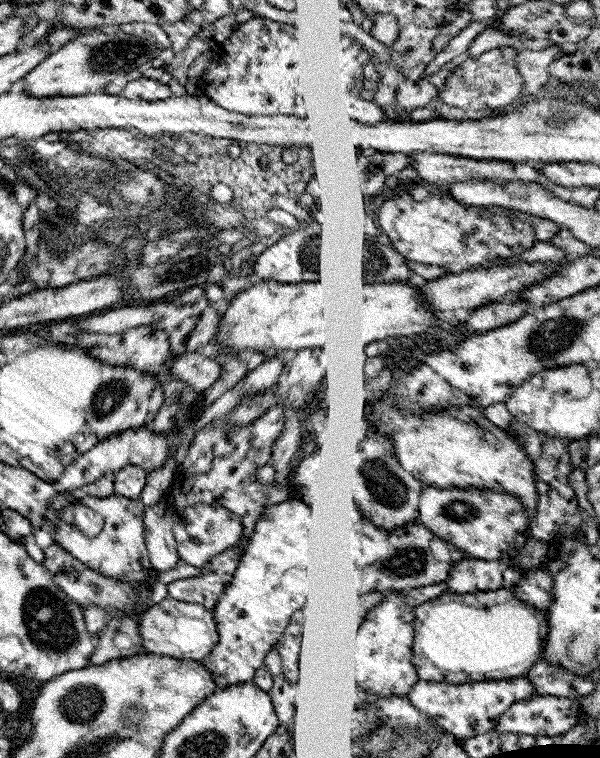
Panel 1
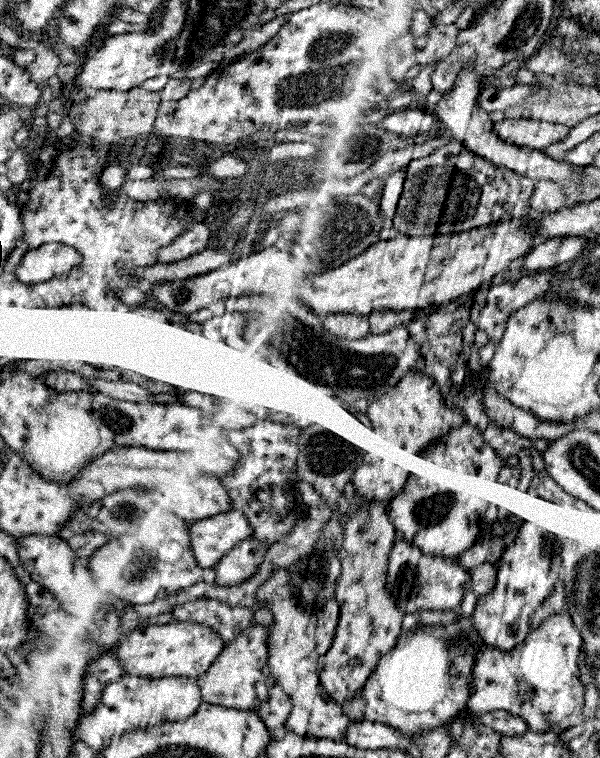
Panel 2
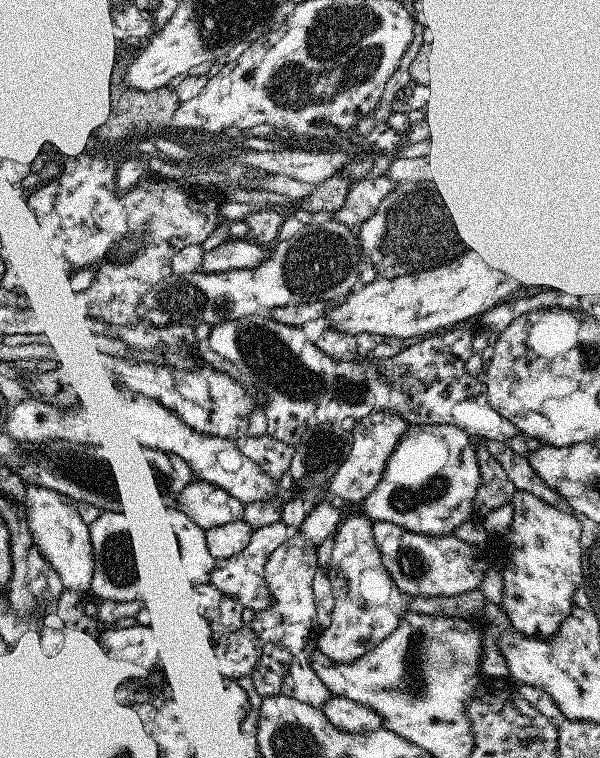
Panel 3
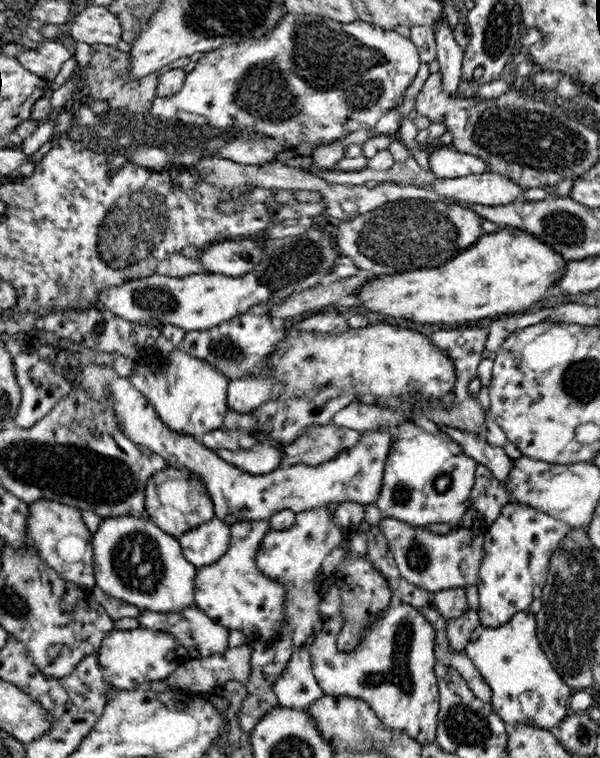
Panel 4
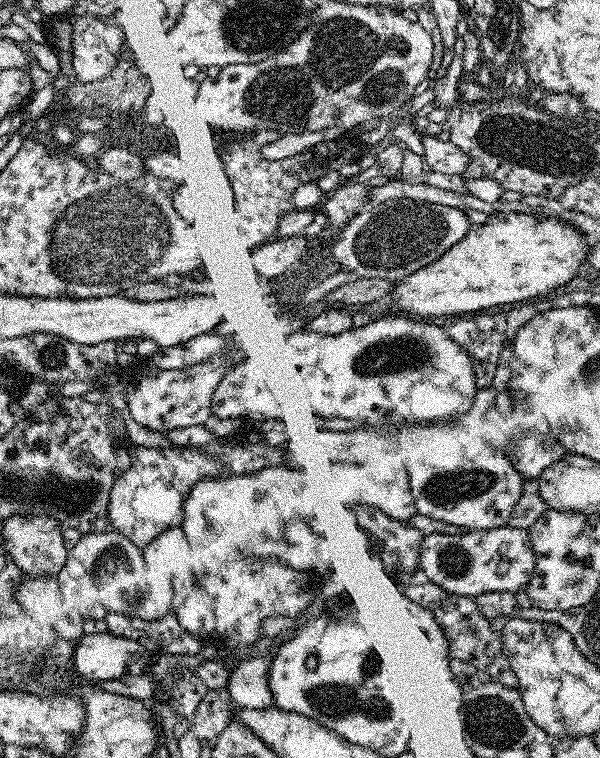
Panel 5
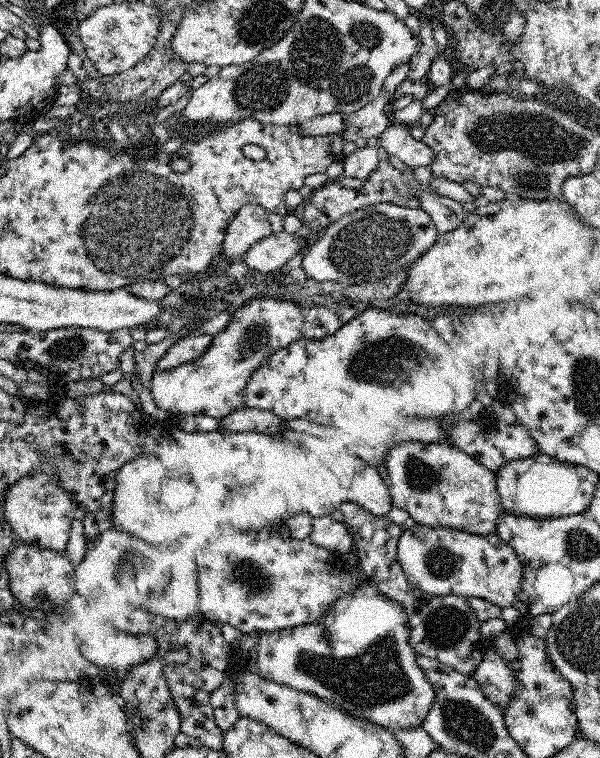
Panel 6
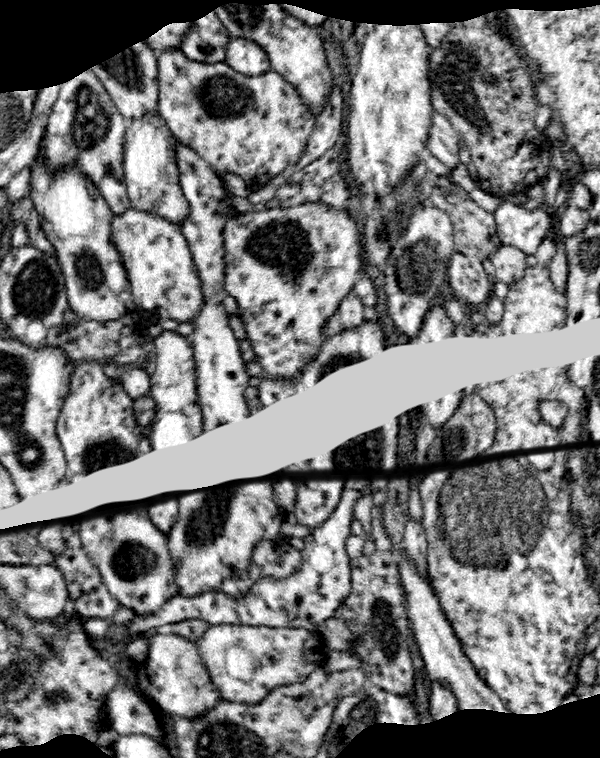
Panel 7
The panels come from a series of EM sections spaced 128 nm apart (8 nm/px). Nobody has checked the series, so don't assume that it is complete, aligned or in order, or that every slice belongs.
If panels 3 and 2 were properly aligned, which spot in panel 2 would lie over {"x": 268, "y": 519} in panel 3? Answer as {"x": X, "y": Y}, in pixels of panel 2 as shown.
{"x": 263, "y": 513}

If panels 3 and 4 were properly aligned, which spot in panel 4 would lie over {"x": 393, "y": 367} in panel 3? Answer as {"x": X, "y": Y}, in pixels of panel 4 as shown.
{"x": 396, "y": 361}

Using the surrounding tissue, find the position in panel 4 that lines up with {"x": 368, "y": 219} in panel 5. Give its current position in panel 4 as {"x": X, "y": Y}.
{"x": 358, "y": 219}

